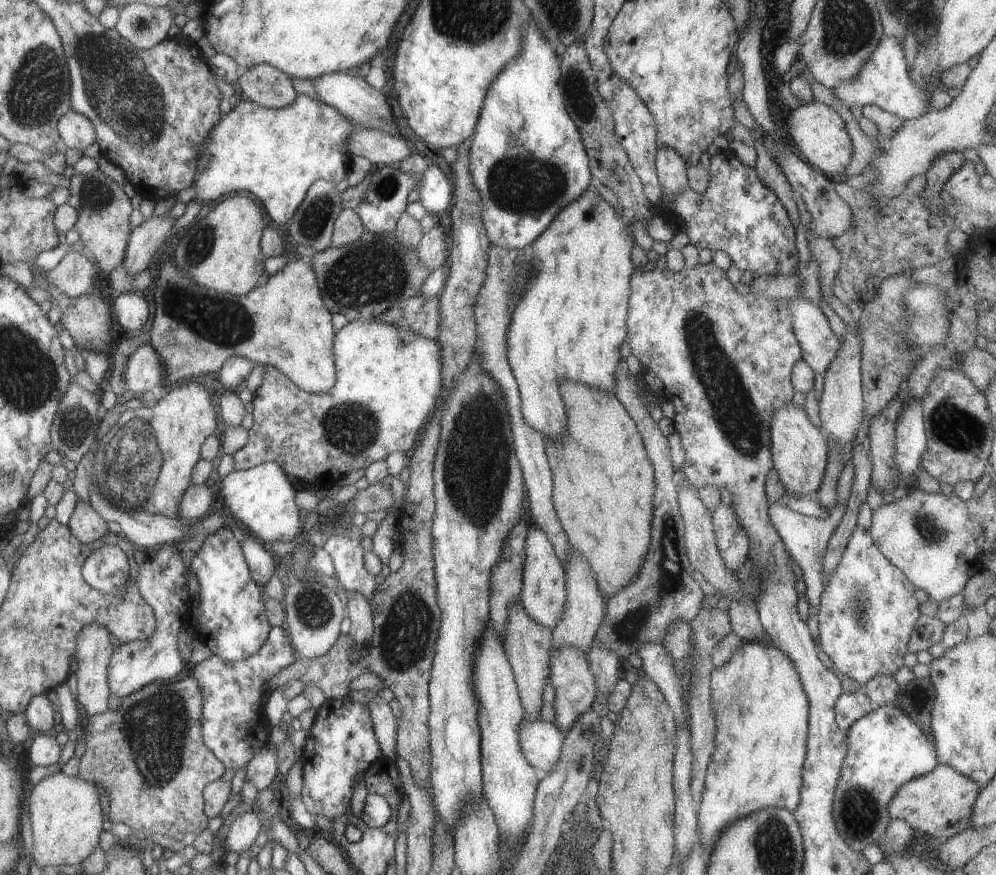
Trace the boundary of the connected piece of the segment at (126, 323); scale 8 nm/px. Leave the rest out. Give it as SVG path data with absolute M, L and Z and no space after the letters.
M139 292L114 294L110 309L122 332L137 333L149 316L149 306Z

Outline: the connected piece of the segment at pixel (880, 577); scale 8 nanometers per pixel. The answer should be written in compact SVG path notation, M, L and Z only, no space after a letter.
M861 502L855 530L849 535L845 548L841 553L837 566L824 581L819 603L818 632L821 650L827 654L834 664L836 672L843 674L859 684L866 684L875 675L891 675L903 665L903 656L907 650L907 641L915 620L920 615L918 603L913 596L916 588L905 578L895 565L892 565L873 544L869 536L872 512L866 502Z

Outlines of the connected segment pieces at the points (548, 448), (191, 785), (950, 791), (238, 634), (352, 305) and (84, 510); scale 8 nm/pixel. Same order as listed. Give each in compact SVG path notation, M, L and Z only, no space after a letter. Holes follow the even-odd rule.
M559 378L559 394L561 394L561 400L563 400L563 406L565 407L565 418L567 418L565 432L561 434L561 440L559 440L559 442L542 438L545 456L551 471L553 491L552 505L570 546L573 546L573 550L579 550L581 556L589 562L589 568L591 572L593 572L593 578L595 578L597 588L603 595L604 600L606 600L608 597L613 596L613 594L617 594L620 589L624 589L637 577L639 568L641 568L641 562L643 562L643 558L645 558L645 554L647 554L647 548L649 548L649 526L651 526L651 516L653 516L653 490L655 490L653 468L651 468L651 464L649 464L649 460L647 460L645 447L641 442L639 431L633 419L627 414L624 406L617 400L613 392L605 392L605 390L601 390L601 388L589 388L589 386L585 386L585 384Z
M186 677L178 682L150 682L139 688L139 690L132 692L129 696L120 698L120 700L119 708L114 712L107 709L101 714L88 717L84 739L86 751L79 759L79 774L77 774L77 777L89 780L89 782L97 784L101 789L104 796L104 813L107 825L121 822L128 826L132 833L141 831L148 836L162 834L171 838L177 833L187 834L187 832L190 832L193 835L199 834L208 821L208 818L205 818L205 814L203 814L202 790L207 783L219 780L226 768L213 756L211 750L205 748L205 744L201 740L201 727L199 726L199 720L201 720L201 690L197 688L195 678Z
M937 764L927 774L913 778L897 788L888 800L890 818L907 822L914 832L929 834L940 841L971 827L971 810L979 794L979 786L971 778L965 778L950 766Z
M222 526L207 535L192 557L190 567L199 586L198 641L207 646L211 655L226 661L240 661L255 654L268 637L270 626L265 616L262 592L249 574L241 546L230 527Z
M367 231L351 244L329 246L303 259L313 268L325 308L330 313L343 314L348 322L375 321L385 310L417 295L423 280L432 271L419 262L414 248L401 248L392 234ZM341 282L351 290L341 290Z
M77 496L77 502L67 522L71 534L74 534L77 540L83 544L89 544L93 540L99 541L101 536L108 532L105 523L89 503L83 504Z

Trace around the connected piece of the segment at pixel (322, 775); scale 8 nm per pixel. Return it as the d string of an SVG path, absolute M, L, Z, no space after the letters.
M347 695L338 699L325 699L316 709L315 720L307 731L300 758L300 798L306 811L310 815L321 814L328 819L341 816L349 808L353 780L357 780L357 773L361 772L365 777L366 768L379 757L379 746L373 734L367 705L352 700Z

